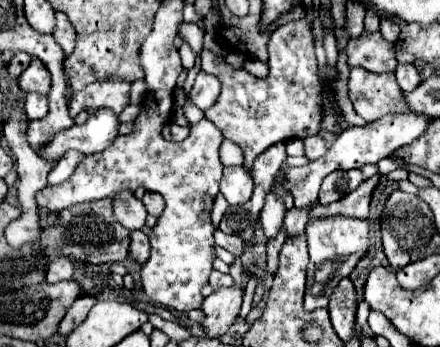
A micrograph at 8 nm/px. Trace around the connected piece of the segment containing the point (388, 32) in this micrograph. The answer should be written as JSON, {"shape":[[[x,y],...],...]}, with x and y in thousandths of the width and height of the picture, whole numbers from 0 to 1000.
{"shape":[[[868,58],[864,63],[864,98],[873,104],[873,115],[882,115],[886,127],[895,127],[905,115],[909,98],[909,75],[895,58]]]}

